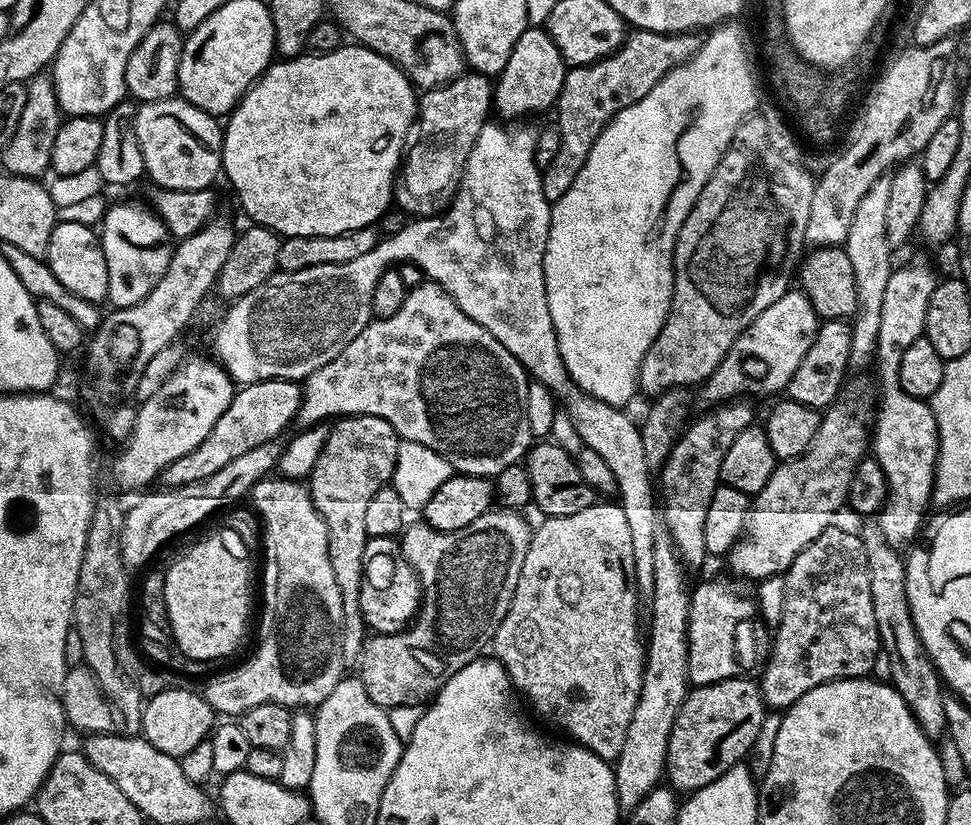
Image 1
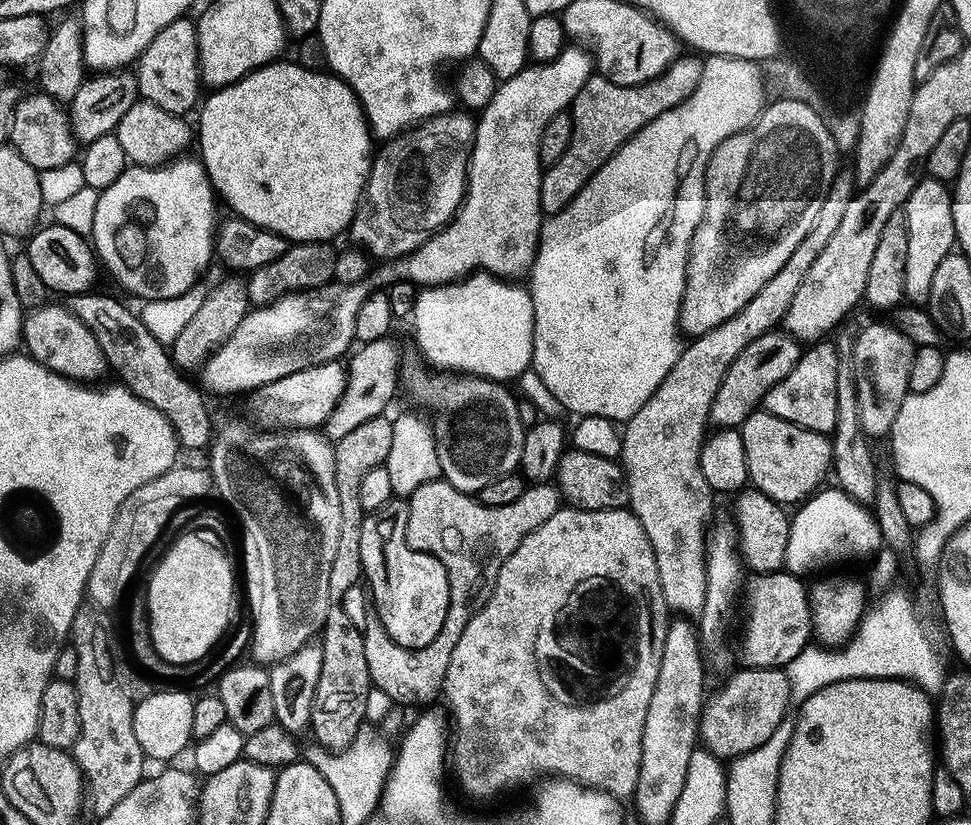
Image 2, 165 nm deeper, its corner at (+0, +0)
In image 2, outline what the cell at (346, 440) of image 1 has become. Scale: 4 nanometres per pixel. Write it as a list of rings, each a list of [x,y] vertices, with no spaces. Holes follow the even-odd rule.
[[[387,415],[375,416],[370,418],[370,422],[362,422],[362,426],[358,426],[355,430],[350,430],[350,434],[346,434],[346,438],[335,441],[334,447],[336,450],[336,485],[338,486],[338,495],[340,502],[342,502],[342,534],[338,534],[338,554],[334,554],[334,566],[330,566],[330,610],[328,617],[324,623],[324,630],[319,637],[318,643],[322,650],[322,675],[318,678],[318,686],[314,690],[314,710],[312,711],[312,727],[310,729],[311,735],[316,735],[315,743],[324,748],[331,749],[333,752],[340,752],[350,746],[354,742],[355,736],[360,732],[361,728],[365,727],[366,720],[364,715],[368,712],[368,695],[373,695],[374,689],[372,686],[372,679],[370,678],[370,666],[366,666],[366,646],[364,645],[364,633],[359,623],[355,624],[352,621],[352,616],[343,608],[344,595],[355,586],[356,583],[361,583],[364,575],[364,567],[362,566],[362,522],[364,521],[365,513],[362,510],[362,502],[358,502],[358,490],[362,487],[362,478],[366,478],[366,474],[370,474],[370,470],[384,466],[387,462],[387,455],[390,452],[390,446],[393,443],[394,426],[392,420]]]

